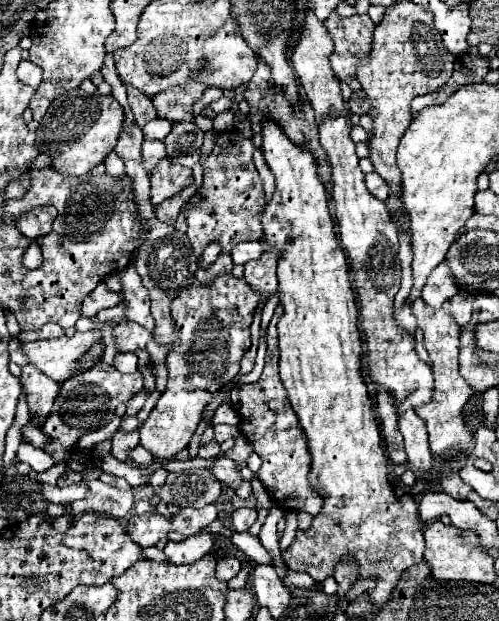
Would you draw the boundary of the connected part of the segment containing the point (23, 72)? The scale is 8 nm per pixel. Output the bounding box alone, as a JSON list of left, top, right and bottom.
[17,61,43,89]

